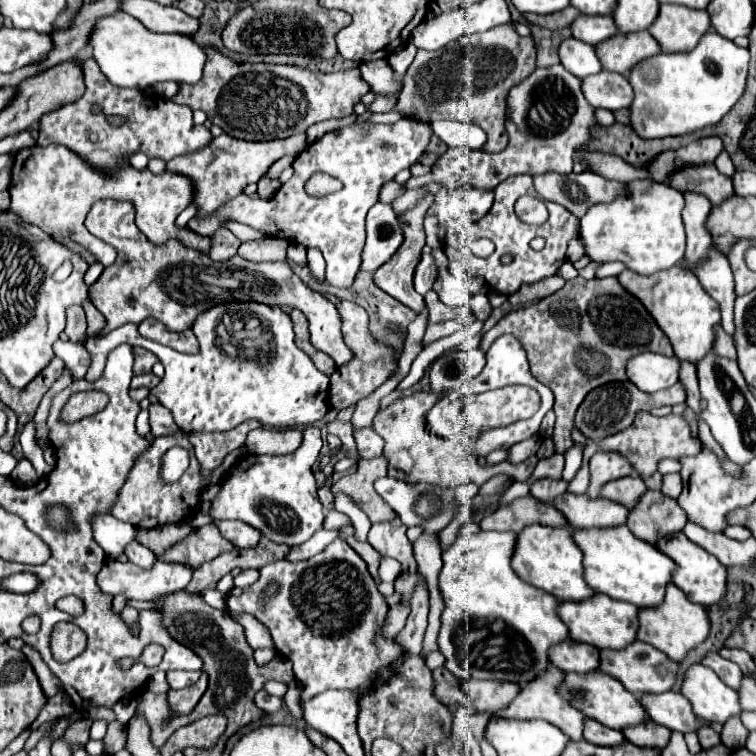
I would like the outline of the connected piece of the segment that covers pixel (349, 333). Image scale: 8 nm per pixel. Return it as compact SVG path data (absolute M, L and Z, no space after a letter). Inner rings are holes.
M343 300L337 306L337 310L339 310L339 316L341 316L341 322L343 322L343 326L341 326L343 340L355 352L355 358L347 366L337 368L333 372L331 384L329 384L329 404L333 408L341 410L341 408L347 408L347 406L355 406L361 398L369 396L385 380L389 380L393 376L393 372L397 370L397 362L393 360L393 354L391 354L391 350L387 346L381 346L379 342L375 342L369 336L369 330L367 330L369 316L367 316L367 312L359 304Z

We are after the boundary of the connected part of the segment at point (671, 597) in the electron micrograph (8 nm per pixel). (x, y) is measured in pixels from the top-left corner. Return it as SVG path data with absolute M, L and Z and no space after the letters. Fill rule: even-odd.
M667 584L663 604L653 608L641 608L639 610L639 628L637 628L637 640L647 642L667 654L671 660L681 662L685 654L695 648L699 642L707 638L709 632L709 620L703 606L693 604L683 590L679 590L675 584Z

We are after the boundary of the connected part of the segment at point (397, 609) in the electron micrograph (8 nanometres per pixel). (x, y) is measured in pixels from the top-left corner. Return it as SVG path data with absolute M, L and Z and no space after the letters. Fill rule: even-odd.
M397 604L389 608L383 632L391 638L405 627L407 617L410 613L410 607L404 604Z

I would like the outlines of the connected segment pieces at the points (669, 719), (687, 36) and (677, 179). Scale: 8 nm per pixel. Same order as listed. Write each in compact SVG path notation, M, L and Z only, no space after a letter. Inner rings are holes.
M663 692L657 696L641 694L639 702L653 722L663 724L669 730L689 732L701 728L701 720L691 712L691 704L687 704L685 696L679 696L679 692Z
M661 4L659 16L649 34L659 42L661 52L687 52L695 48L703 32L711 28L705 10L691 10L679 4Z
M689 164L677 172L673 172L667 182L675 190L693 190L699 194L705 194L711 204L721 204L723 198L733 196L733 184L731 178L717 172L715 164Z

